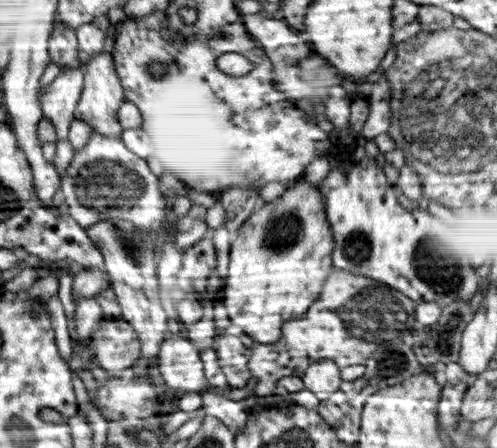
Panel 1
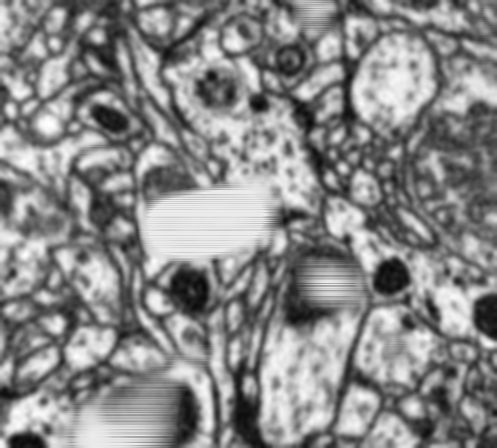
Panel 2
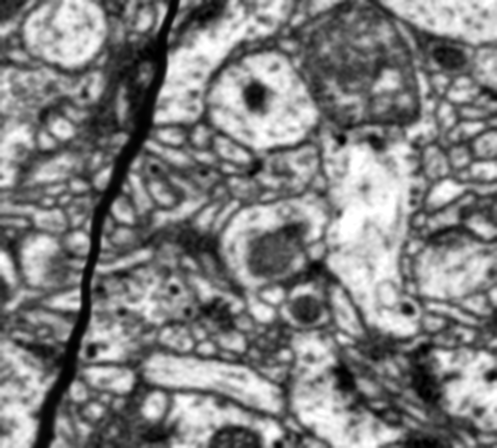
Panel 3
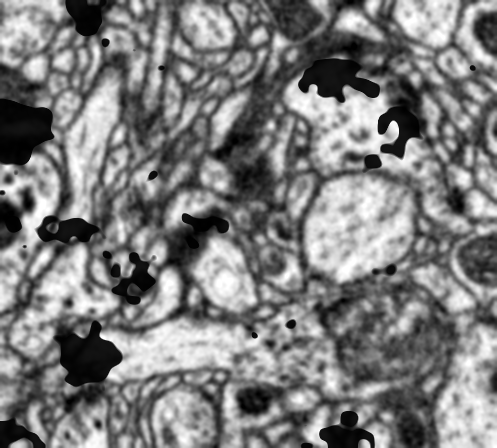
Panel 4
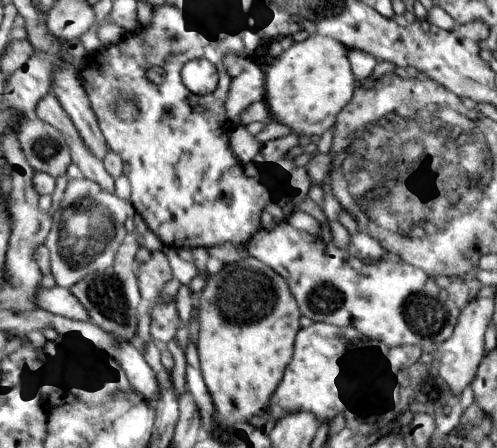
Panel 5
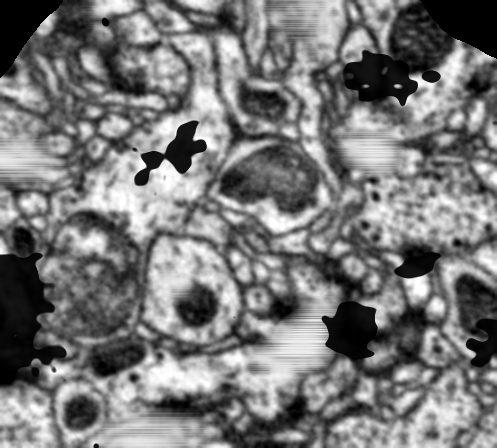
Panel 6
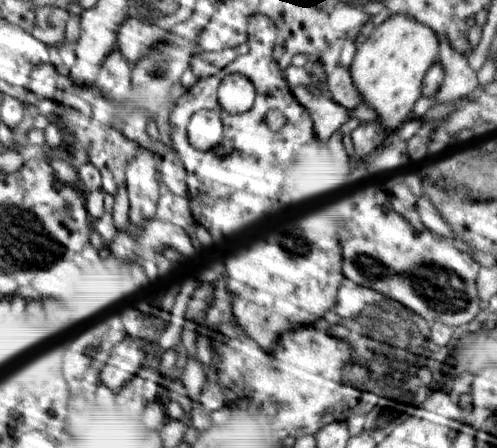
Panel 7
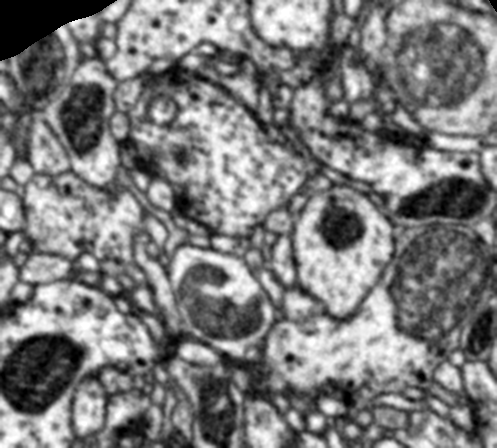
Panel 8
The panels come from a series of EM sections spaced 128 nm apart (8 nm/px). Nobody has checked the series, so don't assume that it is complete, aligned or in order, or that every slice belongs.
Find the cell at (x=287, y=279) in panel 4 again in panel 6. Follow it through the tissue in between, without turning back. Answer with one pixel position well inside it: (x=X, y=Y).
(x=201, y=224)

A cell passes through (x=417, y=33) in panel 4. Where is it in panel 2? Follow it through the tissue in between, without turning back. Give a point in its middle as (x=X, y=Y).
(x=397, y=80)

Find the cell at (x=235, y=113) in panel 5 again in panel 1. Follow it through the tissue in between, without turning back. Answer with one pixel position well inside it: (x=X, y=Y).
(x=289, y=48)

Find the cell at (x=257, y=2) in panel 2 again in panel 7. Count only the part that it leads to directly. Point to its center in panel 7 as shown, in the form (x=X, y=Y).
(x=270, y=197)

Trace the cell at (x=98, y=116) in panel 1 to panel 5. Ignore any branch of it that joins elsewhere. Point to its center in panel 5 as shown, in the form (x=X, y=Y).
(x=69, y=92)

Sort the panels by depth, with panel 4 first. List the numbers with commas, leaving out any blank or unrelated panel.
4, 3, 6, 8, 7, 1, 5, 2

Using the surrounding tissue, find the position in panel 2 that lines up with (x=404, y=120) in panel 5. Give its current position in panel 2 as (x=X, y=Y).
(x=495, y=122)

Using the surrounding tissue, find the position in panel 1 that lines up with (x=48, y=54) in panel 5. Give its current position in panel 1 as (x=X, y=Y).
(x=70, y=2)

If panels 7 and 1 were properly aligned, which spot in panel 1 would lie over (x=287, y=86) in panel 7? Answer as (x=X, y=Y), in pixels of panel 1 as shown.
(x=246, y=30)

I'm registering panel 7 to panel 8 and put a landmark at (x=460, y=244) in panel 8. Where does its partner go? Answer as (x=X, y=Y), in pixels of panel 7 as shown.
(x=411, y=329)

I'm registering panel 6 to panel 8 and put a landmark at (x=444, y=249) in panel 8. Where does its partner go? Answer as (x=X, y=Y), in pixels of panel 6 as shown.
(x=94, y=316)

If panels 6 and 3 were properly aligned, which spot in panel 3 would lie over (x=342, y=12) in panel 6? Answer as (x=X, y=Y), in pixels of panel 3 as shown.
(x=318, y=432)

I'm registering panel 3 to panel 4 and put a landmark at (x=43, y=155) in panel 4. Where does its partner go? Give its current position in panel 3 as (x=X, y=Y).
(x=174, y=408)

